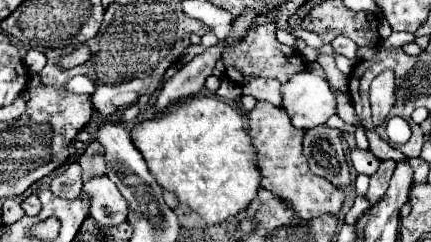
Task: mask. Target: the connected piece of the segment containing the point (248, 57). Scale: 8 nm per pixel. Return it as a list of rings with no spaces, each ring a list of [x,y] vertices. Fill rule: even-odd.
[[[265,23],[265,25],[257,25],[257,27],[251,27],[241,41],[237,41],[233,47],[227,47],[223,51],[223,63],[225,63],[225,71],[227,71],[227,77],[237,83],[237,85],[245,85],[247,81],[255,79],[255,77],[273,77],[273,79],[279,79],[281,83],[289,81],[291,75],[299,73],[305,69],[305,63],[303,63],[303,57],[293,49],[293,47],[287,47],[287,45],[281,45],[275,37],[275,31],[277,31],[277,25],[275,23]]]

